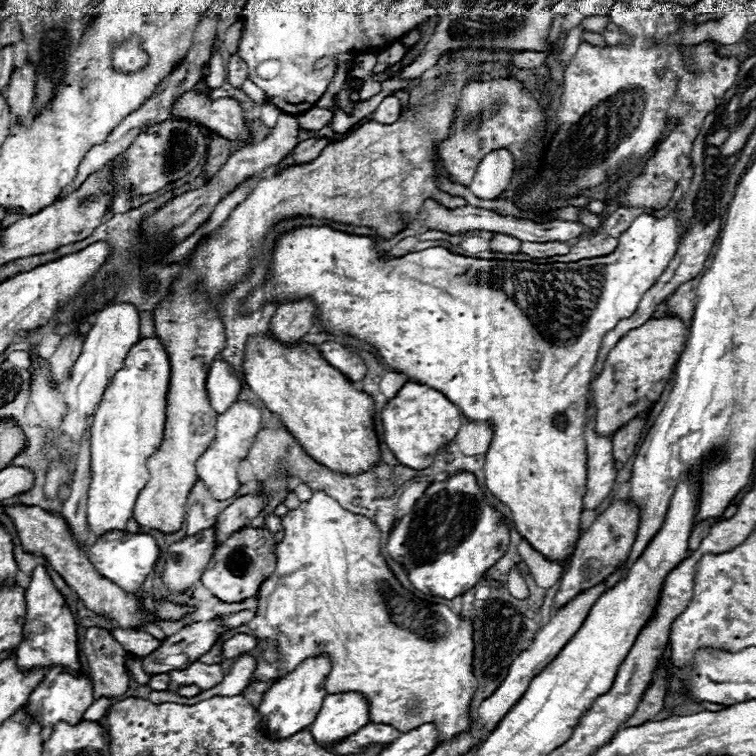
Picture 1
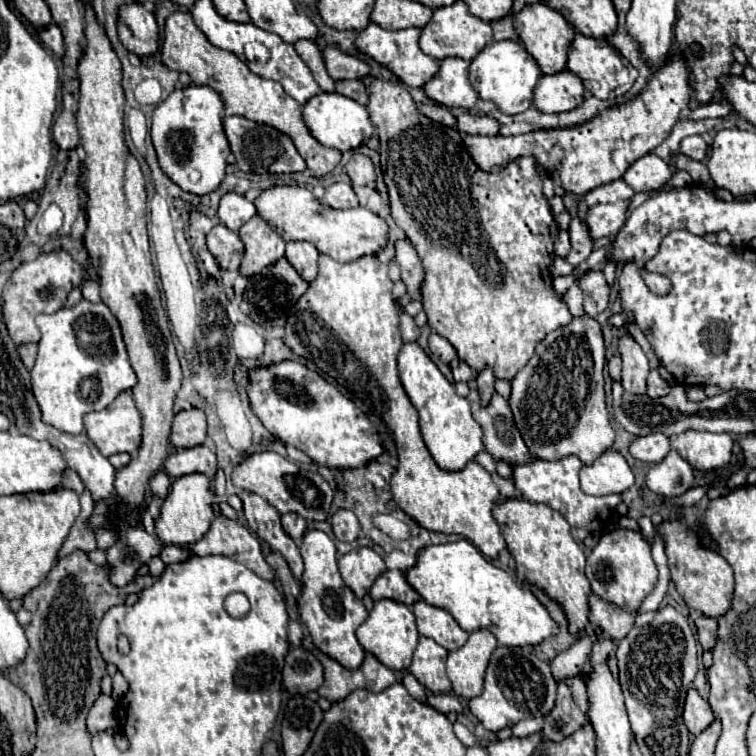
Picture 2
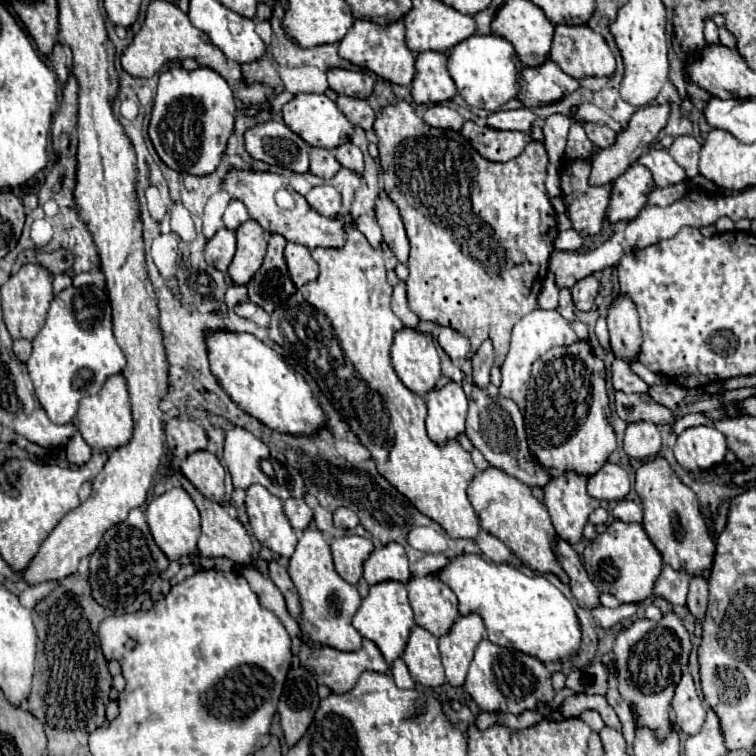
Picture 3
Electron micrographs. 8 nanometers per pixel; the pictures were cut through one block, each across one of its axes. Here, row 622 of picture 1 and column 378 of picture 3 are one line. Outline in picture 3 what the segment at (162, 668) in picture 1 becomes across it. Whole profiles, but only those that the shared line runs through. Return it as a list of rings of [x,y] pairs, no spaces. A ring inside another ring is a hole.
[[[380,192],[376,198],[376,220],[382,228],[382,236],[384,242],[390,246],[390,250],[396,254],[396,258],[400,262],[408,260],[408,238],[406,238],[406,230],[400,218],[400,210],[398,206],[394,206],[394,202],[388,198],[386,192]]]

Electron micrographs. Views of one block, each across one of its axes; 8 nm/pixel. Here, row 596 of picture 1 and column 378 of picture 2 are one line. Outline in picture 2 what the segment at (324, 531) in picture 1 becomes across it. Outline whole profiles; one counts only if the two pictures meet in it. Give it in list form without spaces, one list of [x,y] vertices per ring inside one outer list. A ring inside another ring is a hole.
[[[320,254],[320,272],[316,280],[310,282],[306,294],[294,304],[294,310],[296,314],[290,312],[284,326],[284,344],[294,354],[314,362],[354,398],[362,398],[370,412],[384,420],[398,454],[398,464],[390,478],[390,488],[398,506],[422,528],[442,534],[460,534],[484,556],[496,558],[498,552],[506,548],[492,516],[492,508],[500,500],[496,484],[478,462],[468,462],[456,472],[438,468],[422,440],[418,412],[400,382],[396,368],[396,356],[402,348],[400,314],[394,306],[388,266],[376,256],[362,256],[354,262],[340,264]]]

